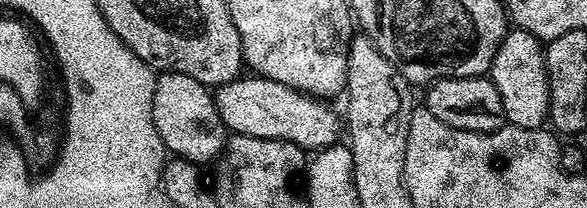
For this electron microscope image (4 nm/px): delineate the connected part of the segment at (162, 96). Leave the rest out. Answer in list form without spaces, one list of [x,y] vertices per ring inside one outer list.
[[[162,71],[155,76],[152,119],[167,150],[174,157],[182,157],[185,161],[213,162],[228,140],[226,125],[220,119],[218,108],[214,106],[214,93],[192,79],[192,75]]]

